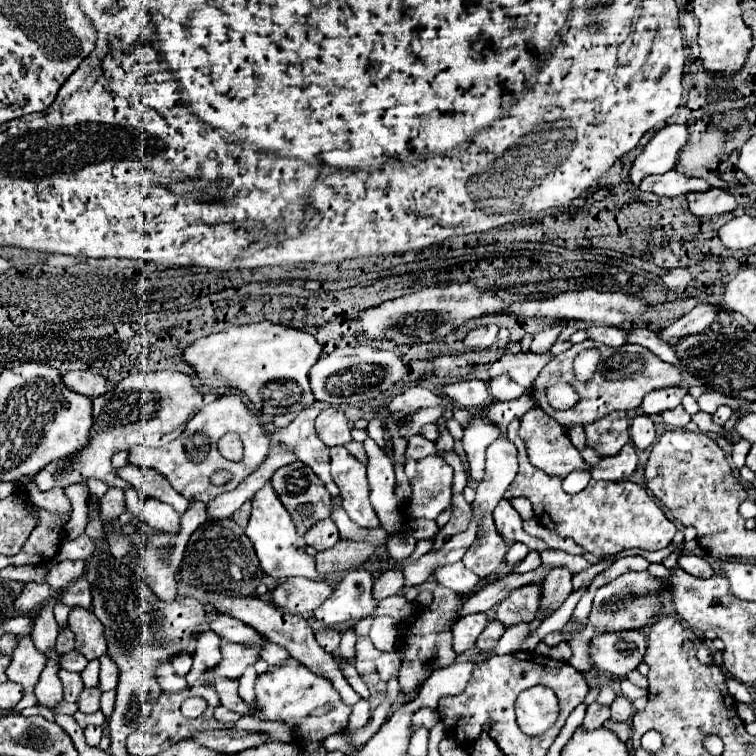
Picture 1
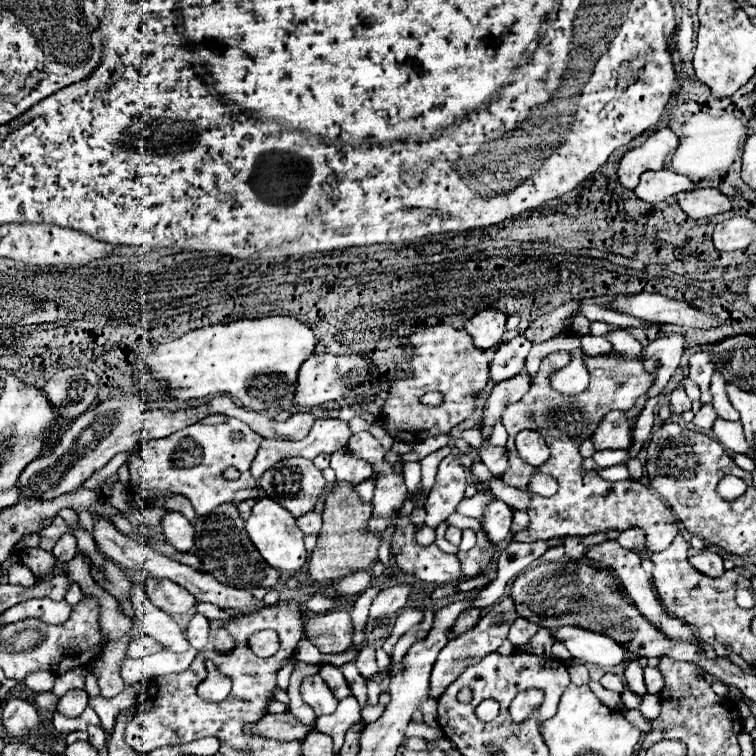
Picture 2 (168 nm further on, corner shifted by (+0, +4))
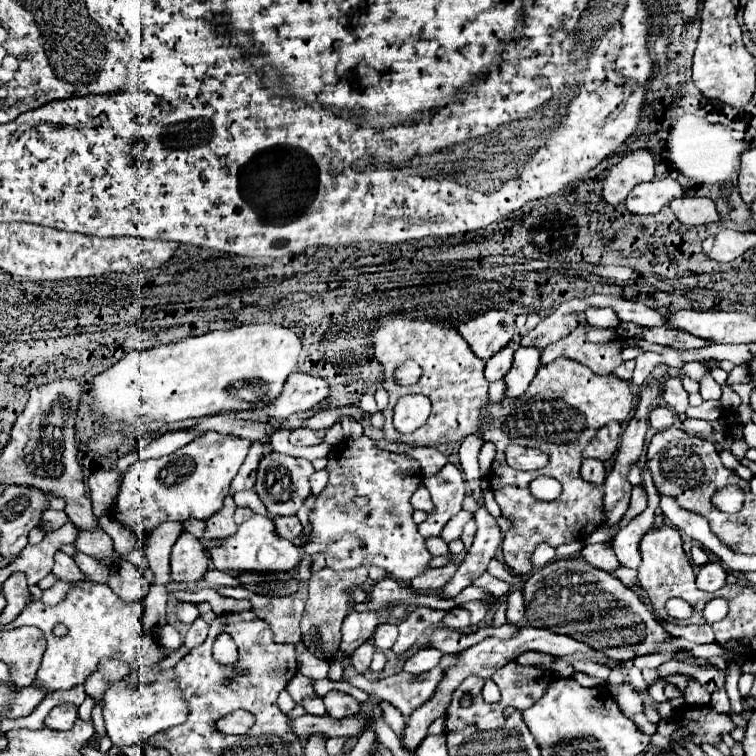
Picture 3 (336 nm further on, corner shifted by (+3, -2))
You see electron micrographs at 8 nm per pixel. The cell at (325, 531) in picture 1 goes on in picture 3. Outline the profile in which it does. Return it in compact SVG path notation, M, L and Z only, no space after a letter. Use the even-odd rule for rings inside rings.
M281 516L281 518L273 518L275 522L275 528L277 528L277 534L281 538L287 538L287 540L297 540L303 532L303 526L299 522L297 516Z

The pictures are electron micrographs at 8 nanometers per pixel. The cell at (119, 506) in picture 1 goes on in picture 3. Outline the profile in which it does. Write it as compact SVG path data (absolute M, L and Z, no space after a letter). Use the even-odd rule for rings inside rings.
M99 470L89 476L89 494L93 502L93 512L97 512L99 516L111 514L119 494L119 482L121 474L117 470L107 470L107 472Z

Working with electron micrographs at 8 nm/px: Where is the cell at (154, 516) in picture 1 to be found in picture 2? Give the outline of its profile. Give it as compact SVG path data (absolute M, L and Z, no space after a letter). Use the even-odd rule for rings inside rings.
M168 512L162 520L162 530L166 540L176 548L176 552L190 552L194 544L194 526L178 512Z

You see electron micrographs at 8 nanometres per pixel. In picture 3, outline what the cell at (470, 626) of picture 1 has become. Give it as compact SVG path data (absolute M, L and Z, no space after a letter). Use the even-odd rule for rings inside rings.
M453 608L445 618L443 618L443 626L447 626L447 628L453 628L453 630L463 630L463 628L469 628L469 624L471 624L471 614L469 614L469 610L465 610L465 608Z

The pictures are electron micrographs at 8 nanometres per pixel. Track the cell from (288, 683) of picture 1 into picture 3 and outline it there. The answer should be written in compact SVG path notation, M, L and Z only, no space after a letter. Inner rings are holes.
M295 674L295 678L287 684L287 692L291 694L291 698L297 704L303 704L303 698L317 696L315 690L313 690L313 680L307 678L307 676L303 676L303 674Z

